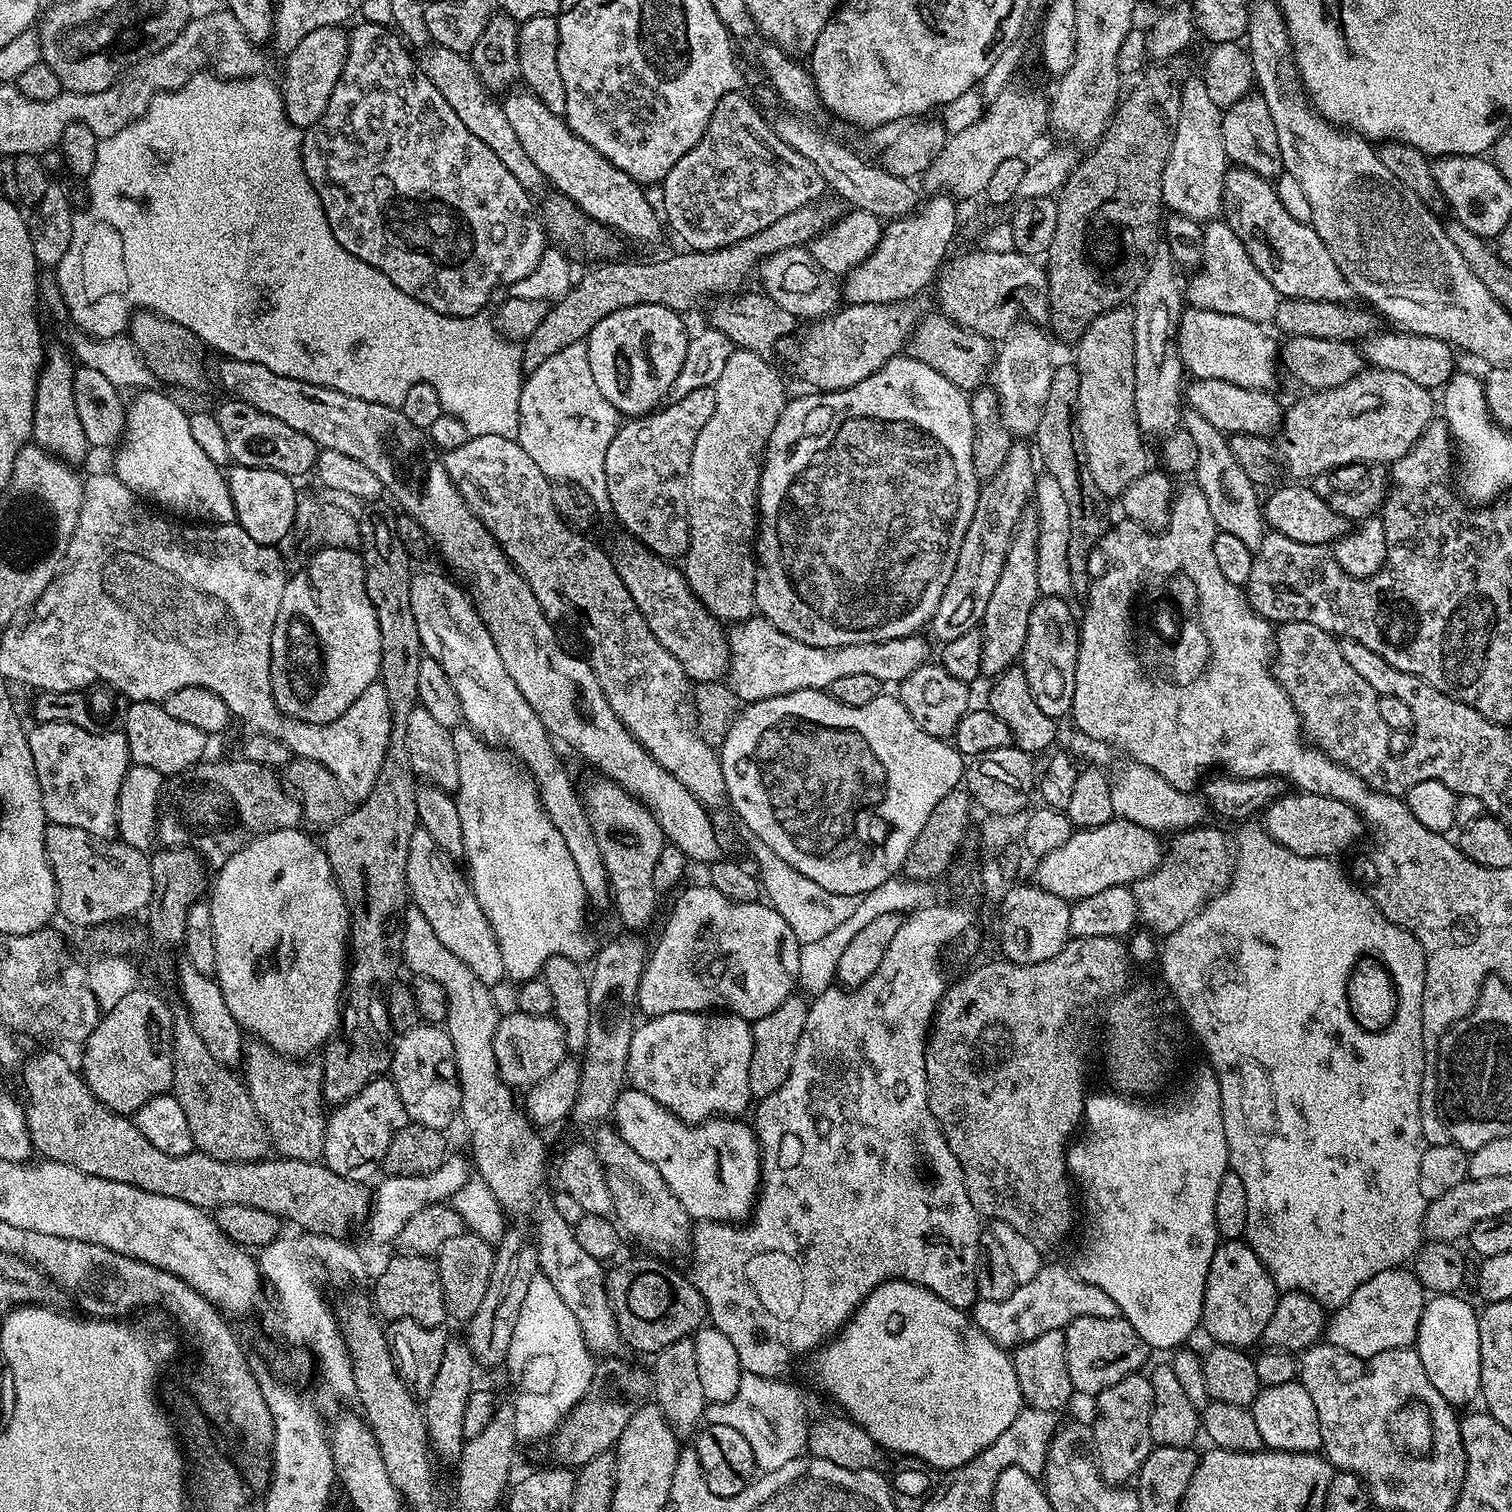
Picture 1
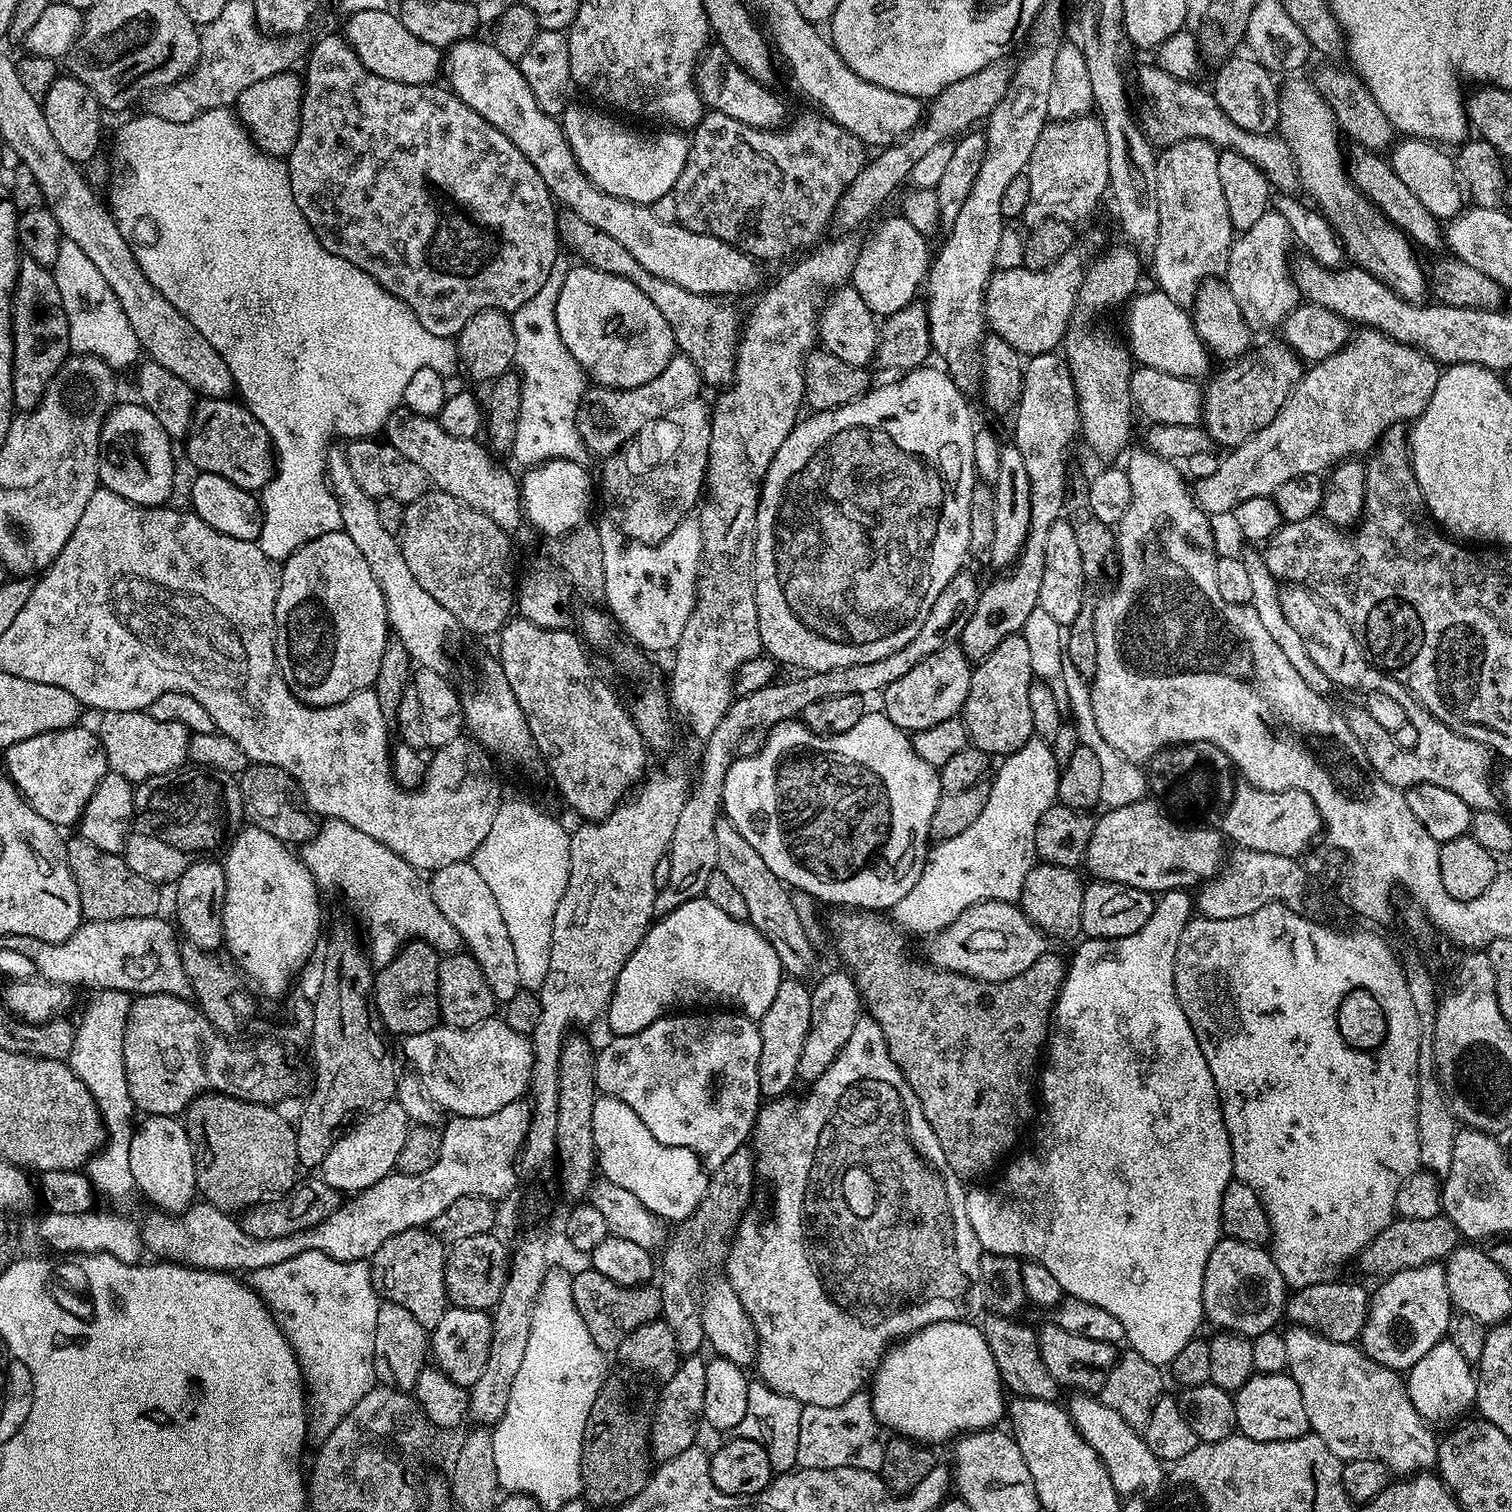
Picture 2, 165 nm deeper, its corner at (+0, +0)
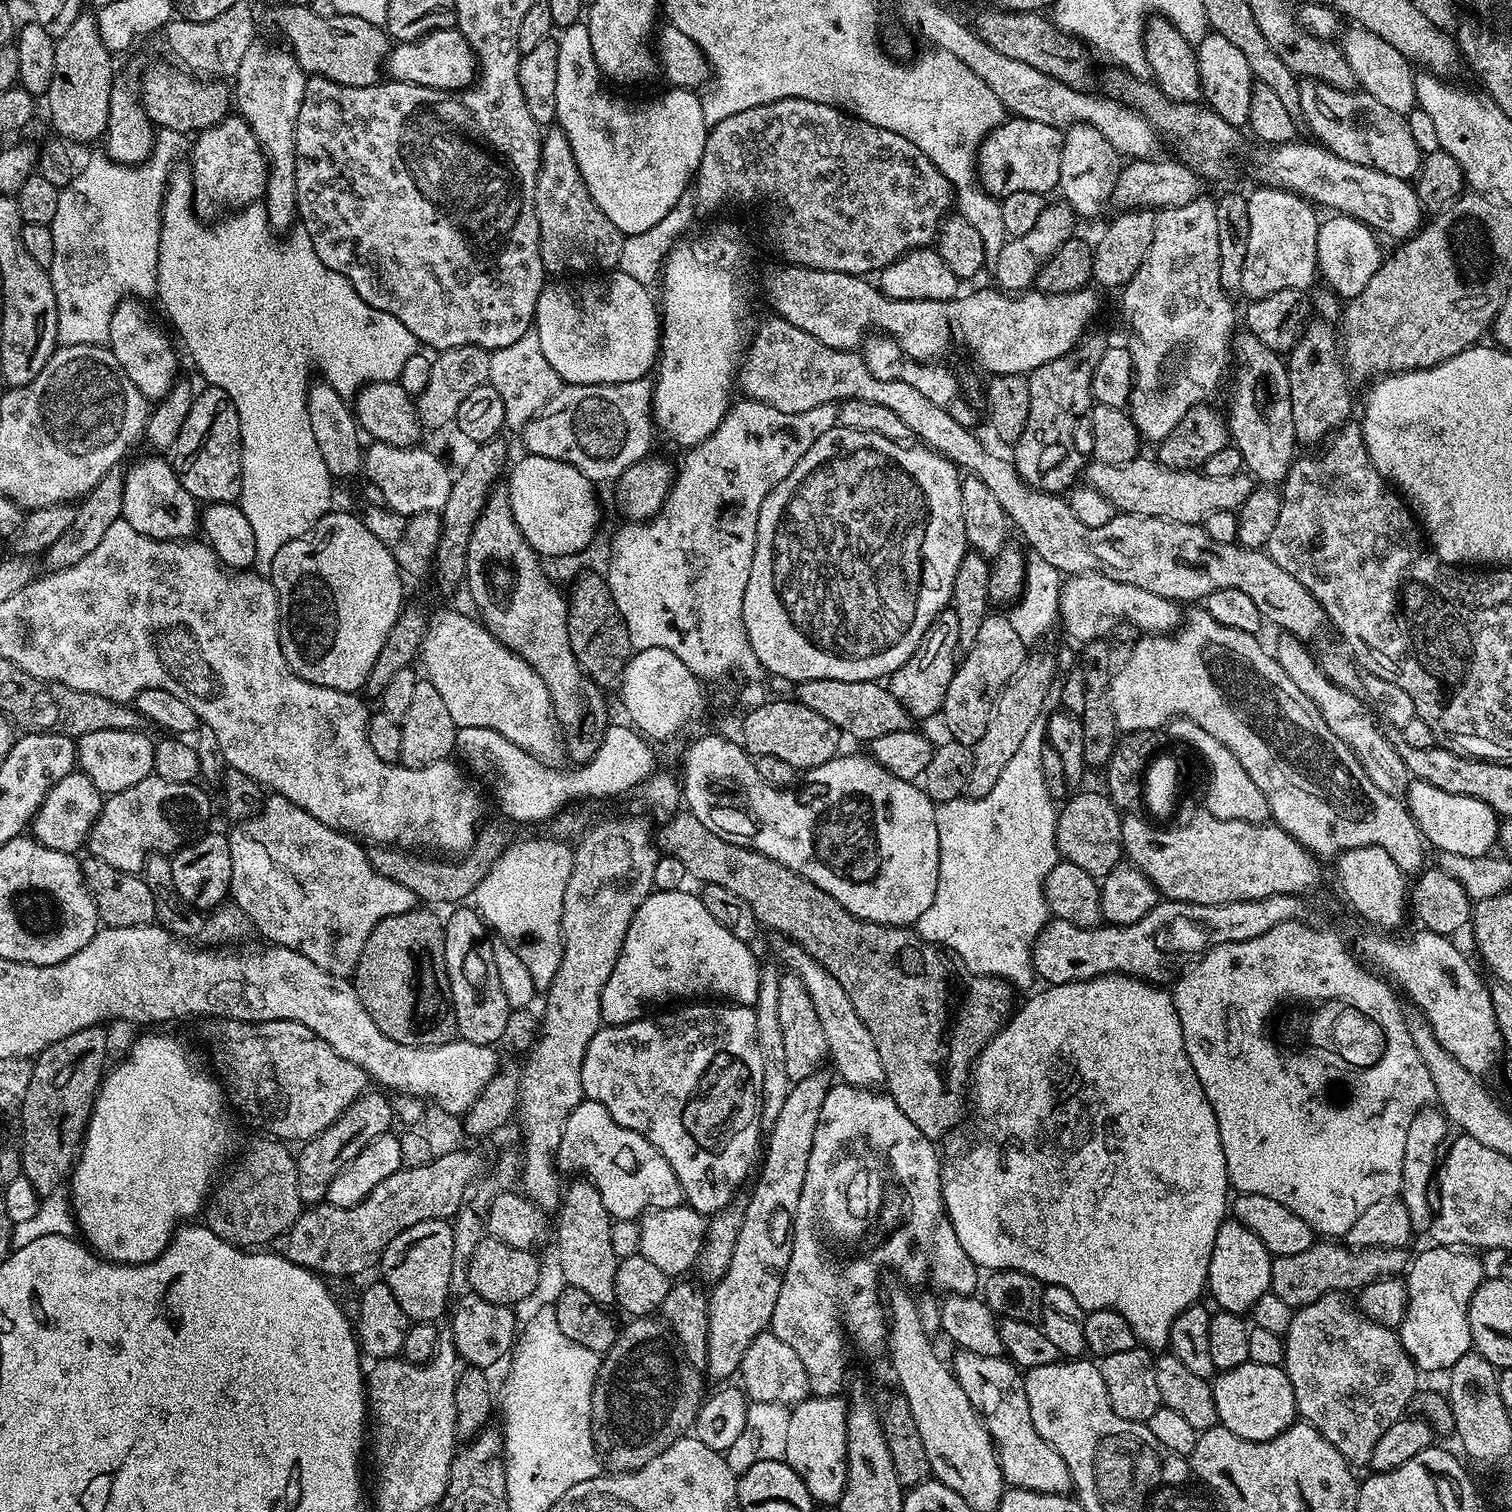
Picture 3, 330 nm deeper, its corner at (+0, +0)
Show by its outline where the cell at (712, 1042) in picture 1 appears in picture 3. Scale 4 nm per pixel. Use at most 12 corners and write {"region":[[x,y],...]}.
{"region":[[756,1013],[601,1026],[582,1090],[708,1218],[757,1159]]}

